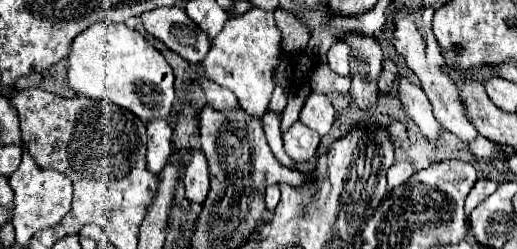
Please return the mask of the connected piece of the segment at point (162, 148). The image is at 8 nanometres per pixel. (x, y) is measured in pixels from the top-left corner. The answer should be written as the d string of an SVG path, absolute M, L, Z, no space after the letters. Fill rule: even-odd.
M152 120L146 125L148 136L146 162L152 174L160 174L172 152L172 128L166 120Z

